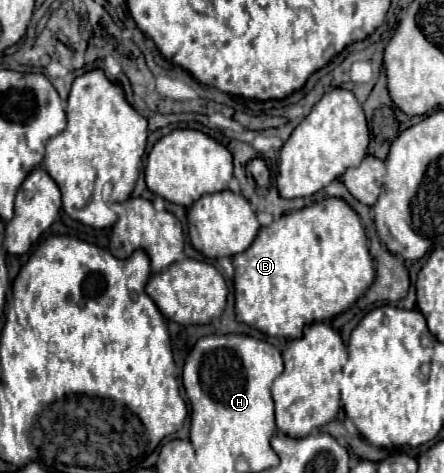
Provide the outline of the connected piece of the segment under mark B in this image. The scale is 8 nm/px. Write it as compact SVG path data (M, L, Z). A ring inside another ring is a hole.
M326 197L326 199L318 201L318 203L312 203L310 207L304 207L304 209L298 209L298 211L292 211L292 213L282 215L280 219L272 221L268 227L262 227L260 233L258 233L258 237L254 239L254 243L252 243L246 251L242 251L242 253L238 253L238 255L232 257L232 265L234 265L234 269L236 269L236 273L234 273L236 319L242 321L242 323L246 323L246 325L250 325L250 327L254 327L254 329L258 329L258 331L262 331L262 333L266 333L266 335L284 337L284 339L298 339L298 337L302 337L302 327L304 327L306 323L312 323L312 321L330 321L330 319L334 319L336 315L340 315L342 311L350 309L350 307L358 301L358 297L362 297L364 291L366 291L366 289L372 285L372 281L374 281L374 259L370 257L370 251L368 251L368 237L366 237L366 233L364 233L364 227L362 227L362 223L360 223L360 217L358 217L358 213L356 213L344 199L340 199L340 197Z

